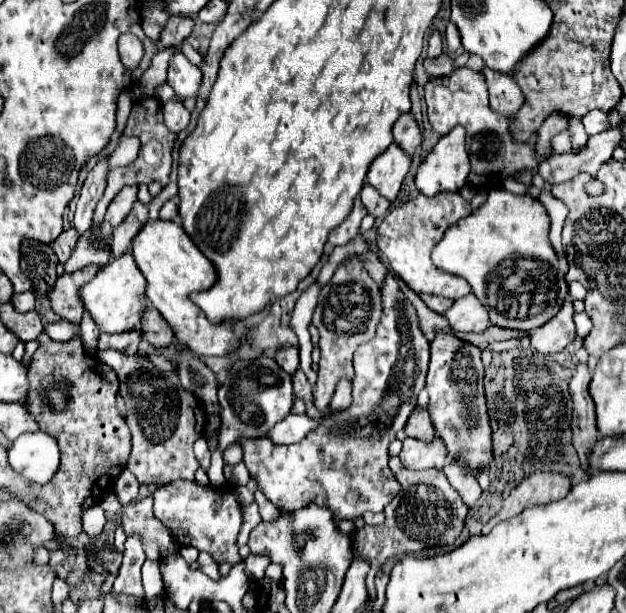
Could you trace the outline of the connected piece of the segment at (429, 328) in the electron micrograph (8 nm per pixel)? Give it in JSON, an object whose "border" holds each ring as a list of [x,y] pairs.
{"border":[[[394,276],[394,278],[396,278],[396,282],[398,282],[402,294],[404,294],[412,304],[414,304],[414,308],[416,308],[416,312],[418,312],[418,320],[420,320],[420,330],[424,332],[424,336],[426,336],[428,340],[434,338],[434,332],[436,332],[436,330],[448,330],[448,326],[446,326],[442,314],[432,312],[432,310],[430,310],[430,308],[428,308],[420,298],[418,298],[416,292],[408,290],[406,284],[404,284],[398,276]]]}

